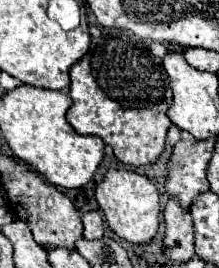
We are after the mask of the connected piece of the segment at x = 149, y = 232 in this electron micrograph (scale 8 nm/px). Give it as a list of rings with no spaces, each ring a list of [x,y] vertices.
[[[109,169],[103,181],[95,189],[95,199],[103,209],[103,215],[119,237],[131,243],[149,243],[159,229],[159,191],[143,175],[127,169]]]

